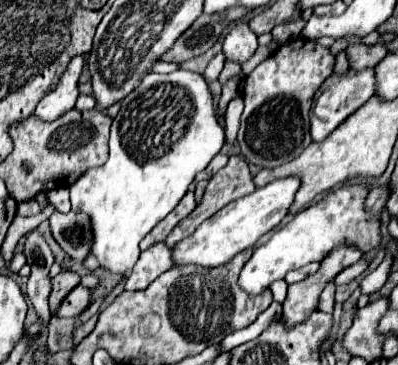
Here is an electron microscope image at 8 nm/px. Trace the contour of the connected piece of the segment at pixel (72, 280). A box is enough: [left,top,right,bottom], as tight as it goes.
[49,270,79,316]

